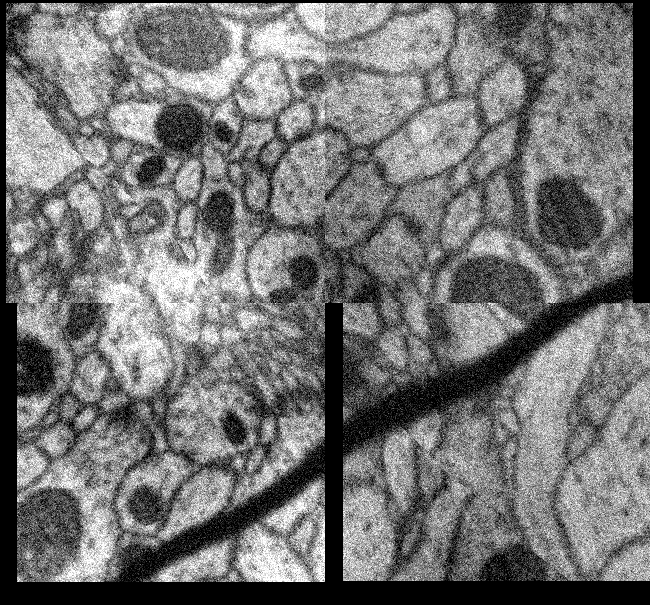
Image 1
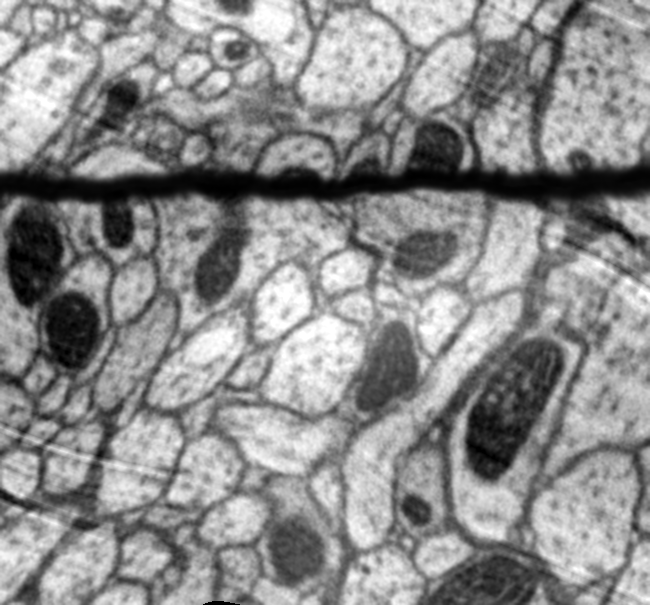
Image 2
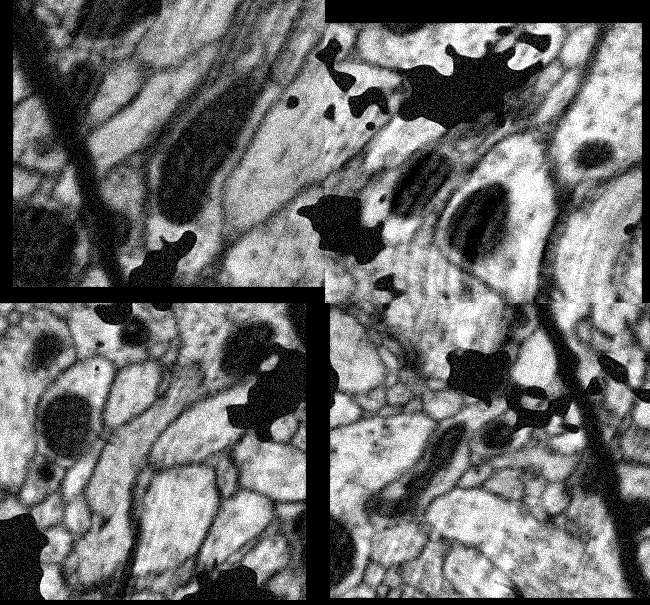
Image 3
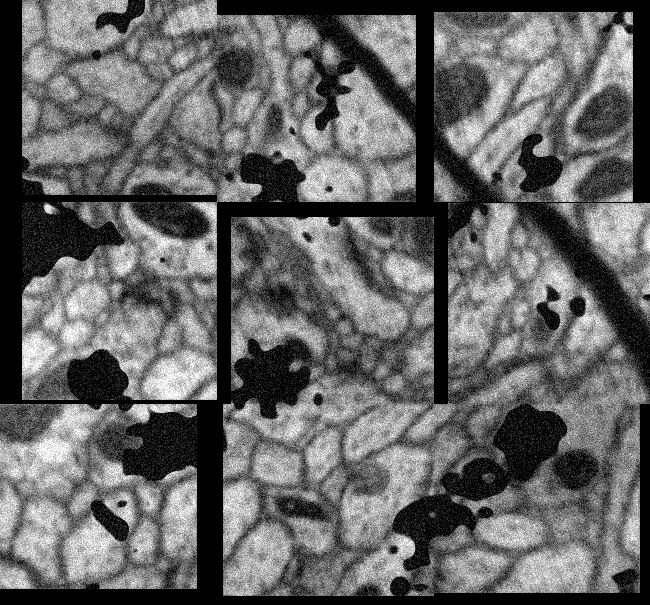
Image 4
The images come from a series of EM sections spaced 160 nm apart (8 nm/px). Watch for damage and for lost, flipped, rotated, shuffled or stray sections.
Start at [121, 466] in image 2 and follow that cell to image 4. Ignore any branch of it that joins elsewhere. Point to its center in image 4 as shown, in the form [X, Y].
[262, 561]

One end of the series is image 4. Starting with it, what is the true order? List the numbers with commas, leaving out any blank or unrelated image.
4, 1, 3, 2

